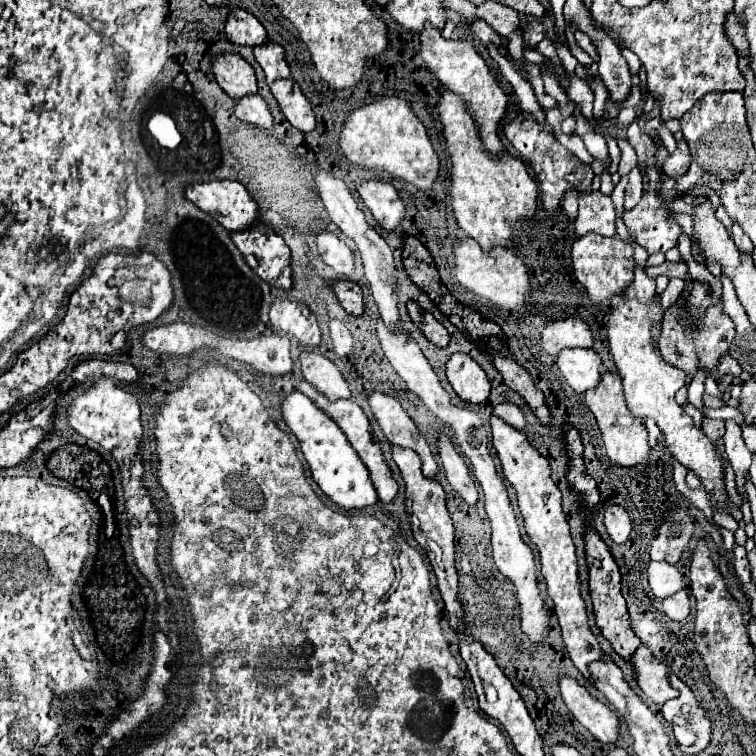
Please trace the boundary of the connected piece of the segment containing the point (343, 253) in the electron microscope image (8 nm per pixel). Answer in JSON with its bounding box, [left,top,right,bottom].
[316,232,354,278]

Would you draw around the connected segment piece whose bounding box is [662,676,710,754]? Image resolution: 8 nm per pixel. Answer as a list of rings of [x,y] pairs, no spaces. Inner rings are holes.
[[[670,676],[670,682],[680,690],[680,696],[666,702],[662,714],[676,736],[678,748],[686,754],[698,754],[710,742],[710,720],[692,690],[680,682],[680,678]]]

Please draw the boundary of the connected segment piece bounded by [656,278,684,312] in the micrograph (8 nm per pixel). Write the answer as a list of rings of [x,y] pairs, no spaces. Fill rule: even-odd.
[[[676,278],[676,280],[670,280],[670,284],[668,284],[668,288],[656,298],[656,302],[662,306],[662,310],[666,312],[668,310],[668,304],[670,302],[674,302],[678,296],[680,296],[680,292],[684,290],[684,280],[680,280],[680,278]]]

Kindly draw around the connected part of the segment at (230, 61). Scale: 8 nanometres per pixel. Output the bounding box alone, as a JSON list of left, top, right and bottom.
[212,54,256,98]

